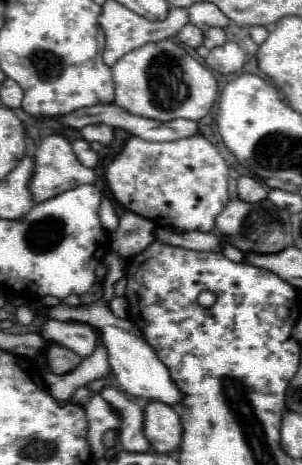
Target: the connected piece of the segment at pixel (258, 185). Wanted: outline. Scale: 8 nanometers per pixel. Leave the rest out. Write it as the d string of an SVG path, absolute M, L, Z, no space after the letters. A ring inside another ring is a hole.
M241 176L237 190L239 190L239 198L245 202L261 202L267 198L269 192L269 188L261 180L255 180L251 176Z

